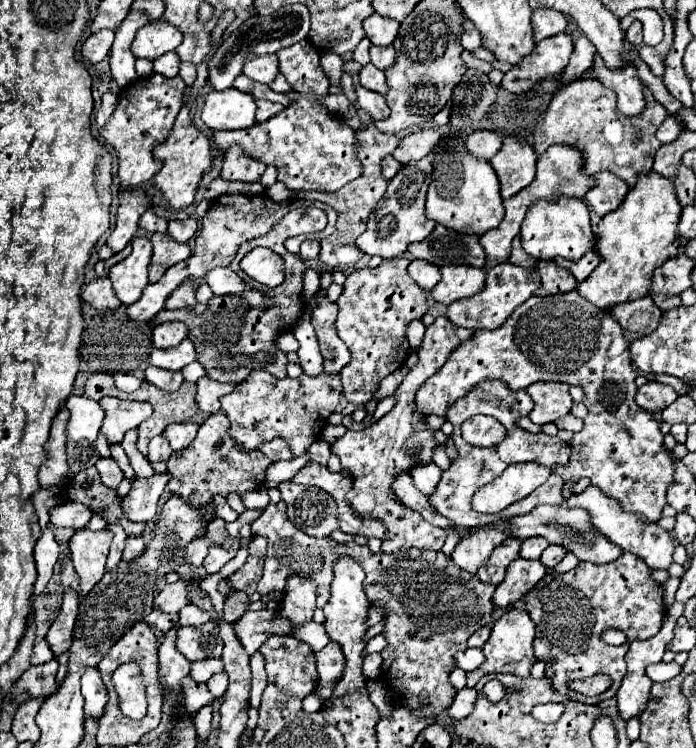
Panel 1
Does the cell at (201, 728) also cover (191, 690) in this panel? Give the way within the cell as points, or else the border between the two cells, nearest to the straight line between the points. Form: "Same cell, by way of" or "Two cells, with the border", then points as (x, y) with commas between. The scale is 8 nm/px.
Two cells, with the border (193, 715), (195, 715), (195, 713), (198, 712), (200, 708), (206, 706), (206, 704), (213, 703)

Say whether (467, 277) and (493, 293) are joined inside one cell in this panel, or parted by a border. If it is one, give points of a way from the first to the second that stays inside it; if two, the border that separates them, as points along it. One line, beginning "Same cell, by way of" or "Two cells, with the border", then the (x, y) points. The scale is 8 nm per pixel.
Two cells, with the border (448, 306), (458, 300), (471, 298), (482, 292), (487, 278), (486, 270)

